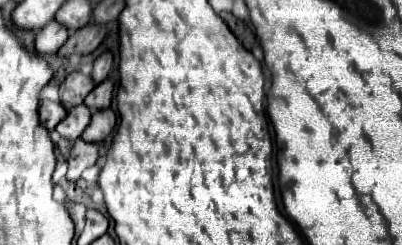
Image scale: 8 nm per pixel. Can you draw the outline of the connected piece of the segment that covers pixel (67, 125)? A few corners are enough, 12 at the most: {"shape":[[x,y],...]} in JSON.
{"shape":[[78,105],[58,123],[60,137],[74,141],[90,123],[92,111]]}

